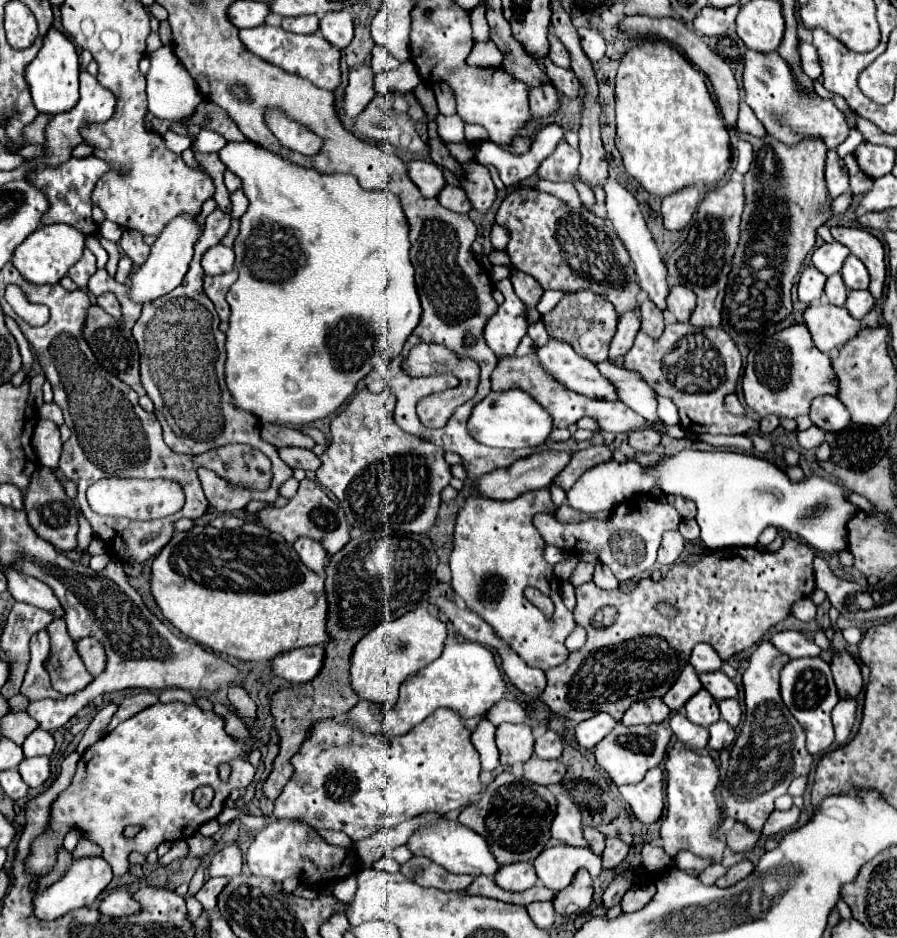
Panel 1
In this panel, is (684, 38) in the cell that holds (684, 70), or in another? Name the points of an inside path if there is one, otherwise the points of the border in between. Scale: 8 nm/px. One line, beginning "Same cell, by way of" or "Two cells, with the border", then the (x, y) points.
Two cells, with the border (637, 39), (640, 37), (659, 37), (677, 47), (686, 56), (686, 59), (689, 59), (706, 76), (718, 107)

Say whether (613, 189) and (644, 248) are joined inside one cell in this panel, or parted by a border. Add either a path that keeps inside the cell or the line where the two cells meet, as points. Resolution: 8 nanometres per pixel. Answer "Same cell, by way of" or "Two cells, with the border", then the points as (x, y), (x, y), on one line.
Same cell, by way of (624, 219)

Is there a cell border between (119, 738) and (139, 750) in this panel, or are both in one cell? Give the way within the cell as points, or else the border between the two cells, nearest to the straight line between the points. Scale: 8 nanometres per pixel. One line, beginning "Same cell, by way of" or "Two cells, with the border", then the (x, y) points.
Same cell, by way of (128, 749)

